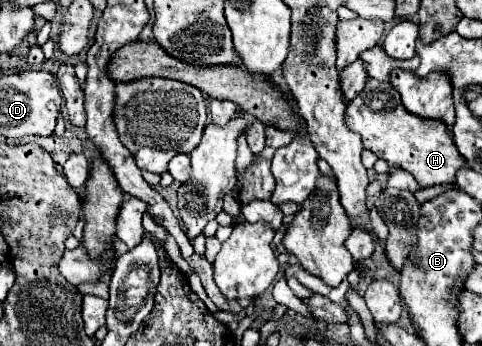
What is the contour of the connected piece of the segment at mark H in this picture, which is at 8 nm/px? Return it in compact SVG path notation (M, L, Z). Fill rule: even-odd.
M369 77L365 81L365 89L353 101L349 101L345 109L345 123L351 131L361 135L365 149L389 165L409 171L421 187L453 183L457 169L465 165L465 159L461 159L445 123L409 115L401 107L397 89L391 83Z

